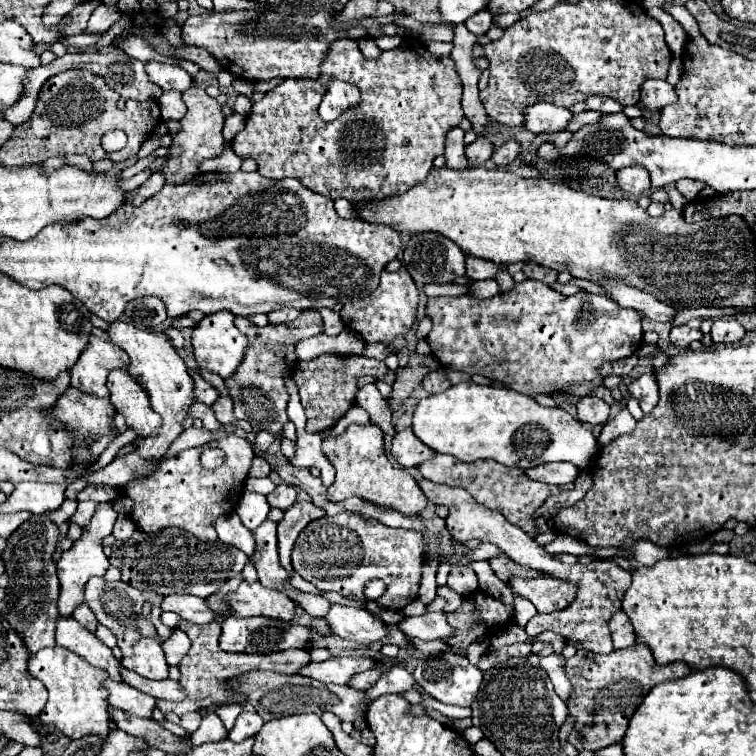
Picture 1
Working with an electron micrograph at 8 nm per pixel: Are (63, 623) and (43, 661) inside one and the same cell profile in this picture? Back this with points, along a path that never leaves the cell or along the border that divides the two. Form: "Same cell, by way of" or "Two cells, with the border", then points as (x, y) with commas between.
Two cells, with the border (57, 645), (68, 648), (69, 651), (74, 652), (74, 654), (80, 656), (81, 659), (84, 659), (93, 667), (106, 671), (109, 679)

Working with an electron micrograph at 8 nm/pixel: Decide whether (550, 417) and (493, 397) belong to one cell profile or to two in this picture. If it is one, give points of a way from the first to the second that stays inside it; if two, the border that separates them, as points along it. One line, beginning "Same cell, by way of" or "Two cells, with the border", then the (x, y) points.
Same cell, by way of (524, 403)

